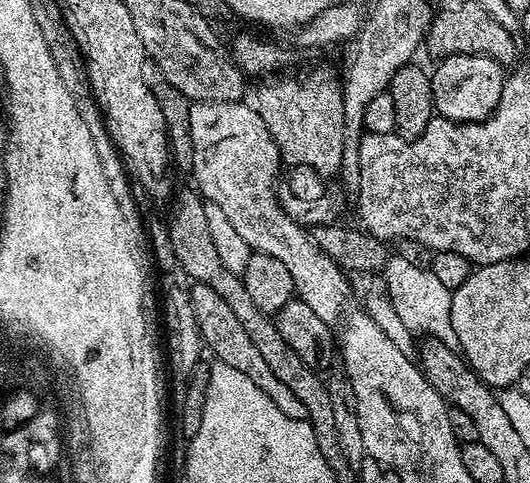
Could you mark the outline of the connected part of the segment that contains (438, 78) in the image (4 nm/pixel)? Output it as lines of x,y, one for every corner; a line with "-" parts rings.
446,55
431,71
433,110
453,123
481,123
497,110
507,71
486,55

